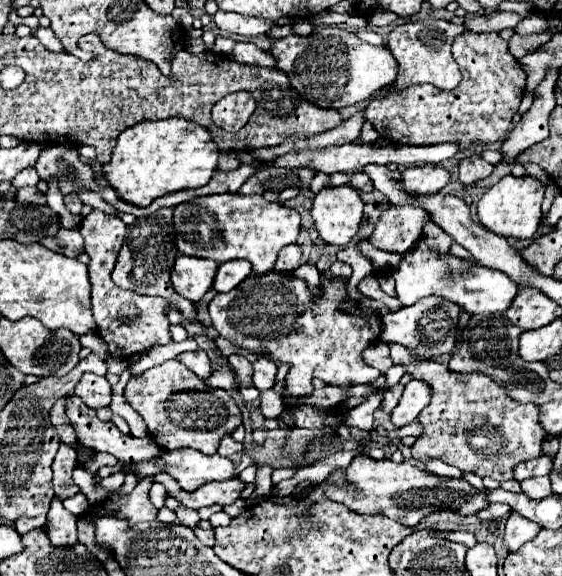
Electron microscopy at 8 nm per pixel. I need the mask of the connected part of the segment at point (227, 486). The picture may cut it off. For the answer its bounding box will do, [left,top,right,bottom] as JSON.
[152,473,245,509]

